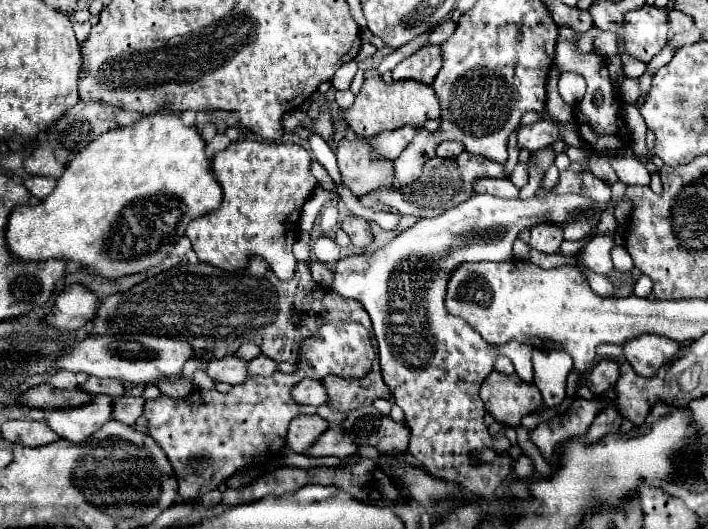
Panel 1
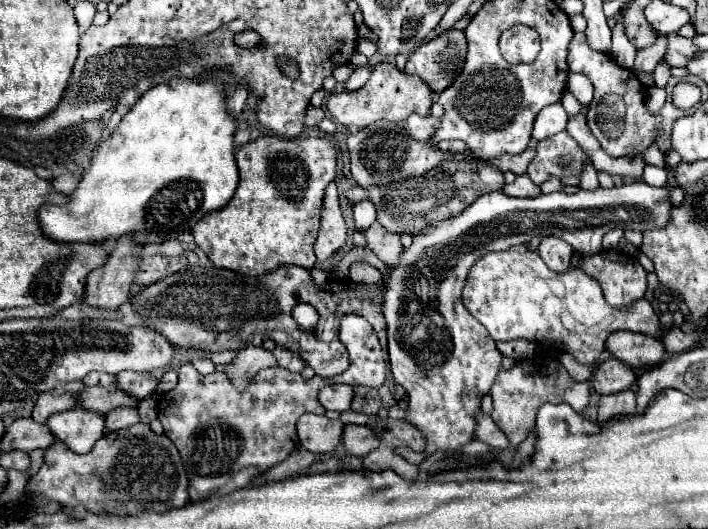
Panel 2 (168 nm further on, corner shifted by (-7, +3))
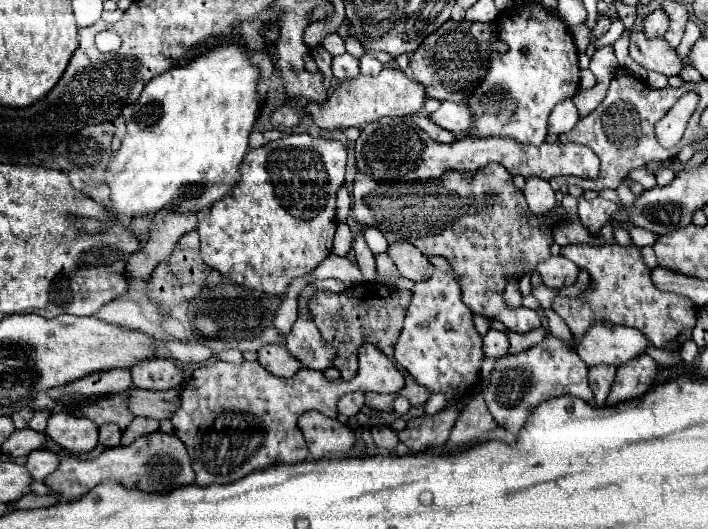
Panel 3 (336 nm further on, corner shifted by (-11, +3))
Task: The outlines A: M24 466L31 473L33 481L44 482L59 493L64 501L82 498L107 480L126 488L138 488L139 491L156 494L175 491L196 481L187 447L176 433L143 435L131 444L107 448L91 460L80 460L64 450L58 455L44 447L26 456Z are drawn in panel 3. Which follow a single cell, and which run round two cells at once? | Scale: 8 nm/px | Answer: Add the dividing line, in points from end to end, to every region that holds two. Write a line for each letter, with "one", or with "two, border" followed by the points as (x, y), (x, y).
A: two, border (60, 455), (57, 466), (44, 481)

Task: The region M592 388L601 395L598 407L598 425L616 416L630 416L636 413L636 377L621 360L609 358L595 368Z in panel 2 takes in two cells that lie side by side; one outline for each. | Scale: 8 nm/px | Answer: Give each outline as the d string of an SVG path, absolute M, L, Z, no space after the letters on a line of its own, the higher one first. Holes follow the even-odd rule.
M614 357L603 361L597 366L591 380L592 388L599 395L630 390L635 388L636 383L636 377L631 367Z
M635 388L615 392L615 394L601 395L596 423L601 425L616 416L630 416L633 413L636 413Z

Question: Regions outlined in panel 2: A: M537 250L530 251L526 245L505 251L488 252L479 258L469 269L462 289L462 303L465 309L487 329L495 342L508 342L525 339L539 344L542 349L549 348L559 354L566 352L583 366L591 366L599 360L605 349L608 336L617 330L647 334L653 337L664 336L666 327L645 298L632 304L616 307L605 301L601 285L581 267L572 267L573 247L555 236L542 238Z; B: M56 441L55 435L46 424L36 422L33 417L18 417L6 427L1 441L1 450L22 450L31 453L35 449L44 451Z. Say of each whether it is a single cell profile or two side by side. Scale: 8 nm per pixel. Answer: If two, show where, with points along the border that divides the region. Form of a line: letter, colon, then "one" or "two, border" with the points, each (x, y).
A: two, border (536, 251), (552, 270), (561, 272), (571, 267)
B: one

